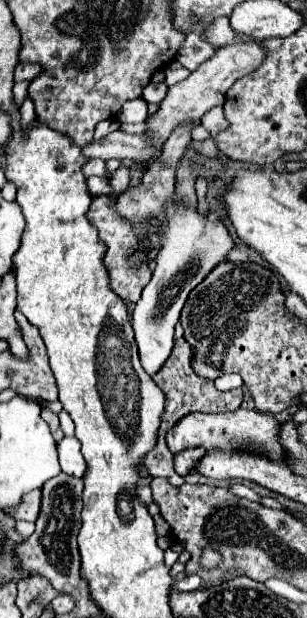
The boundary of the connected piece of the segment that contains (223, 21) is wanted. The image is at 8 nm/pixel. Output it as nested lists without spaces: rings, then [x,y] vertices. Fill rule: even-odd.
[[[218,17],[210,23],[210,27],[204,33],[204,39],[208,43],[212,43],[214,47],[218,45],[226,45],[226,43],[240,43],[240,41],[252,41],[252,39],[238,39],[238,35],[234,35],[234,31],[230,31],[230,23],[228,17]]]

